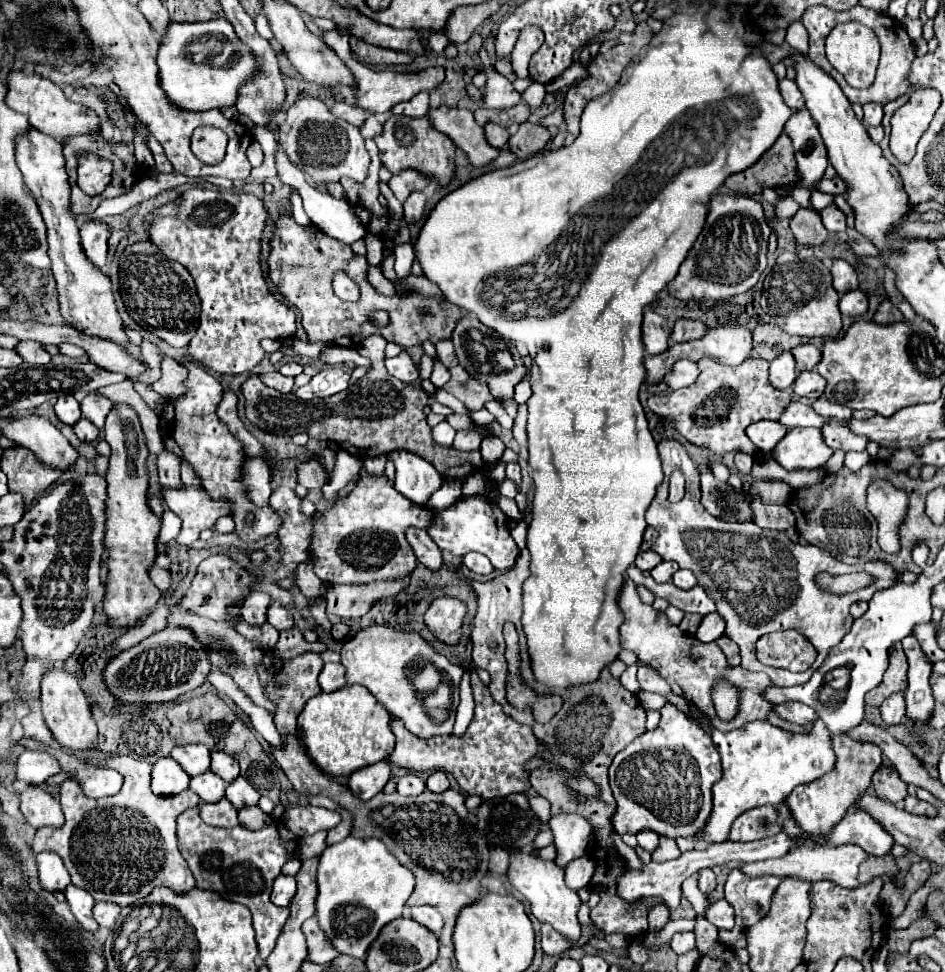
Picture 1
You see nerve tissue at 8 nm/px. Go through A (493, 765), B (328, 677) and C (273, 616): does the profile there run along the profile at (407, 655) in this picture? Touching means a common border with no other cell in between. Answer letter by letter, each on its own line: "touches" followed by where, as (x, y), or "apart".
A: touches (414, 733)
B: touches (344, 672)
C: apart

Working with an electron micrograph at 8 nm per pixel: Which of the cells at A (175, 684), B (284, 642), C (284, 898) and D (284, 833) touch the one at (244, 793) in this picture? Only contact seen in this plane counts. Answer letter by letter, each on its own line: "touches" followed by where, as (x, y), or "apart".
A: apart
B: apart
C: apart
D: apart

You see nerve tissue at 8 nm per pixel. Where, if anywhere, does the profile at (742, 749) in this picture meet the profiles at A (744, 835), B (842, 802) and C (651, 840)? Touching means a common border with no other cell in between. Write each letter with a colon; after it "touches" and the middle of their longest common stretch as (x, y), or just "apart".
A: touches (745, 811)
B: touches (821, 775)
C: apart

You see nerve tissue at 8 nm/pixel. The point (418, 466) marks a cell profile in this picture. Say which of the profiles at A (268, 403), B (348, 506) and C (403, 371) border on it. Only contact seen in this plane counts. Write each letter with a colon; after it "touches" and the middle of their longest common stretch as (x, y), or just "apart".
A: touches (420, 457)
B: touches (406, 497)
C: apart

